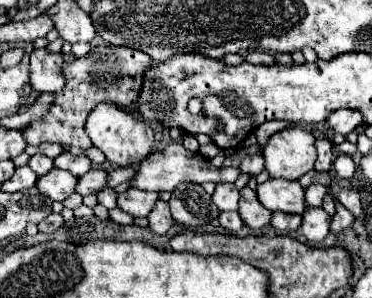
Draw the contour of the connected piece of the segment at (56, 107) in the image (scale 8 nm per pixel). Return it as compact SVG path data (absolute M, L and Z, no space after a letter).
M97 45L83 59L75 59L67 63L63 69L65 87L53 93L53 103L47 109L47 113L41 119L21 127L21 133L27 145L37 147L43 141L49 141L49 143L67 143L79 149L91 147L91 141L85 137L85 131L83 131L87 115L99 103L113 103L119 107L133 105L139 93L143 71L149 61L151 61L149 55L143 55L143 51L135 51L131 47Z

